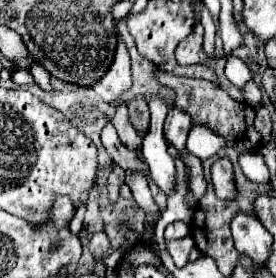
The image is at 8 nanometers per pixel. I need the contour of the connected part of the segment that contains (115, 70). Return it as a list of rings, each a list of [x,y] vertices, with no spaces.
[[[118,34],[118,46],[116,46],[114,60],[112,60],[108,72],[92,88],[106,102],[118,102],[120,96],[122,96],[122,92],[128,90],[130,86],[132,86],[132,78],[130,78],[130,56],[128,56],[128,50],[126,50],[126,44],[124,44],[122,36]]]

